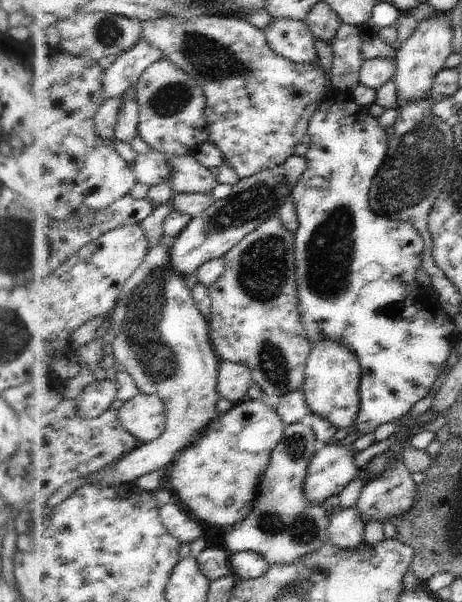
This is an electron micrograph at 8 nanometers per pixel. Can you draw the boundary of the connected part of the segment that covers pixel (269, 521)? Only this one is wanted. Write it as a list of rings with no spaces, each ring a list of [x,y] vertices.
[[[296,423],[287,426],[285,437],[273,452],[272,464],[270,464],[270,470],[266,472],[262,494],[254,512],[248,516],[248,520],[244,520],[242,524],[227,531],[225,535],[226,547],[231,549],[234,555],[244,551],[257,552],[266,558],[271,567],[278,566],[278,564],[296,564],[300,558],[320,552],[326,543],[330,542],[329,528],[333,522],[330,511],[326,510],[322,504],[310,502],[305,487],[305,481],[309,480],[310,464],[319,453],[316,450],[316,444],[318,444],[316,432],[309,424]]]

